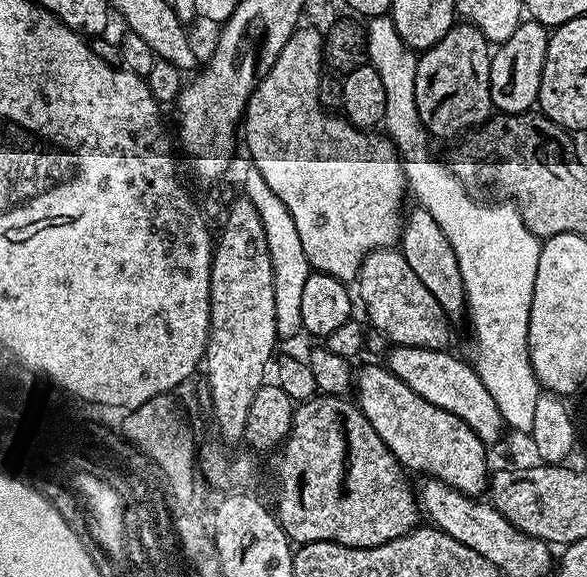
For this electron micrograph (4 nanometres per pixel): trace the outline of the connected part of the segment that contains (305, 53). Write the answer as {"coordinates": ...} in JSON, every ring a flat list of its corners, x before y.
{"coordinates":[[299,28,295,30,294,35,288,40,288,44,284,44,284,52,280,52,280,56,276,56,276,64,272,64,272,68,258,83,248,100,244,115,244,134,246,130,246,150,250,153,251,160,254,161,251,162,253,169,258,170,260,176,264,176,264,184,268,184,268,188,272,188,272,192,276,192,276,196,280,196,280,200,284,204,284,208,288,208,292,220,296,220,296,232,300,232,300,244,304,244,304,256,308,256,311,271,336,276,336,280,350,284,357,279,359,272,361,272,362,262,367,254,371,254,374,250,385,250,393,247,401,239,404,229,402,201,408,198,408,187,402,160,398,157,398,150,389,137,383,136,381,133,379,133,380,135,374,134,378,132,367,132,365,129,353,126,351,122,346,121,345,117,323,107,317,98,317,89,320,88,321,78,324,75,323,37,324,34,321,29,305,30,305,28]]}

